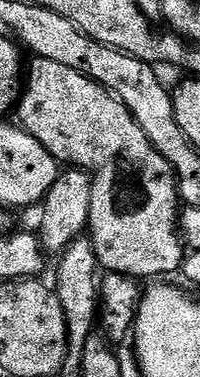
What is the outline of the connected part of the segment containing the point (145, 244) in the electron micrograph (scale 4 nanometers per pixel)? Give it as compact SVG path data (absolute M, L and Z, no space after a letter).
M34 57L28 63L28 78L16 103L17 111L17 122L36 137L44 149L48 149L52 158L57 159L59 164L90 174L92 205L88 238L103 272L115 271L139 281L154 281L159 277L170 277L173 271L174 274L181 272L184 244L178 225L178 180L168 161L156 153L152 141L144 137L144 129L140 129L132 113L113 93L104 90L89 75L68 69L68 65L60 65L60 61Z

